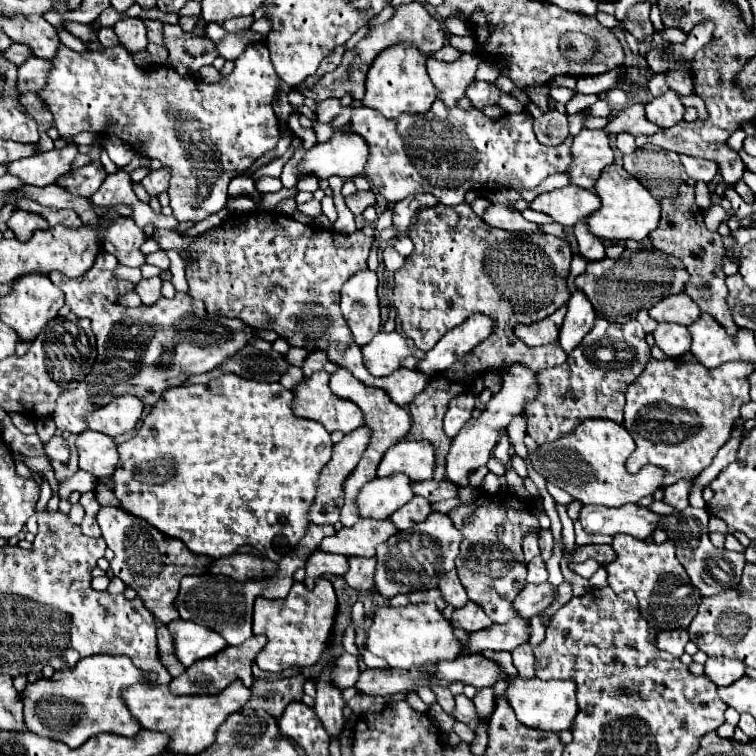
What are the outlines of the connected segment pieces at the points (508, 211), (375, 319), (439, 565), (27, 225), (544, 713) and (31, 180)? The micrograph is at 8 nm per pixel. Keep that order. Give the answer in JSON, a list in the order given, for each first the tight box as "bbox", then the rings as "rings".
[{"bbox":[483,205,543,233],"rings":[[[491,205],[483,215],[483,221],[491,227],[499,227],[505,231],[525,231],[525,233],[543,233],[541,225],[527,221],[521,211],[509,205]]]},{"bbox":[341,269,381,345],"rings":[[[371,269],[357,271],[341,287],[341,313],[357,345],[369,343],[381,331],[377,275]]]},{"bbox":[375,513,461,597],"rings":[[[431,513],[423,523],[417,523],[417,527],[411,527],[409,531],[401,531],[393,535],[387,543],[377,547],[377,569],[375,569],[375,591],[393,597],[397,593],[409,593],[409,591],[421,591],[421,589],[435,589],[439,579],[455,567],[455,557],[459,555],[461,545],[461,531],[453,527],[453,521],[445,513]]]},{"bbox":[7,209,49,241],"rings":[[[15,209],[15,213],[13,213],[11,219],[7,221],[7,227],[15,231],[15,235],[17,235],[19,241],[29,241],[33,231],[37,231],[37,229],[47,229],[49,223],[47,223],[41,215],[37,215],[37,213],[29,213],[29,211]]]},{"bbox":[507,679,577,731],"rings":[[[511,679],[507,689],[507,699],[519,719],[519,723],[537,727],[543,731],[565,731],[571,729],[573,719],[577,717],[577,689],[573,681],[541,681],[541,679]]]},{"bbox":[9,145,77,187],"rings":[[[67,145],[63,149],[51,149],[33,157],[25,157],[9,163],[9,173],[23,179],[27,185],[47,187],[55,183],[61,175],[71,171],[71,163],[77,157],[77,147]]]}]

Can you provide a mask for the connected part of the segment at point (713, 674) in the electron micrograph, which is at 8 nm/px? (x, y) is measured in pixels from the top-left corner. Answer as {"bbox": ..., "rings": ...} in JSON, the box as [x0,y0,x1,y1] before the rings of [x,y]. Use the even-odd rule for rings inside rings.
{"bbox":[705,657,745,687],"rings":[[[709,657],[705,663],[705,675],[719,687],[731,685],[733,681],[745,675],[745,665],[739,659],[713,659]]]}

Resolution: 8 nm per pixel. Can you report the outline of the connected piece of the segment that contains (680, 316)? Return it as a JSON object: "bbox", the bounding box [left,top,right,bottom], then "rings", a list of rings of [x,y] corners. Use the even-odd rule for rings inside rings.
{"bbox":[649,293,701,325],"rings":[[[677,293],[677,295],[667,295],[665,299],[661,299],[655,307],[649,309],[649,315],[657,321],[691,325],[693,321],[699,319],[701,309],[697,307],[697,303],[693,303],[693,299],[689,299],[689,295]]]}

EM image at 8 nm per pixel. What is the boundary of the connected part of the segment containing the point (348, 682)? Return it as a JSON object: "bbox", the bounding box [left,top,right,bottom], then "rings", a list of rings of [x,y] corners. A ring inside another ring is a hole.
{"bbox":[331,653,361,689],"rings":[[[343,653],[341,659],[337,659],[337,665],[333,669],[331,679],[341,689],[347,689],[347,687],[353,687],[357,683],[359,675],[361,675],[361,669],[359,669],[359,663],[357,663],[357,657],[349,655],[349,653]]]}

